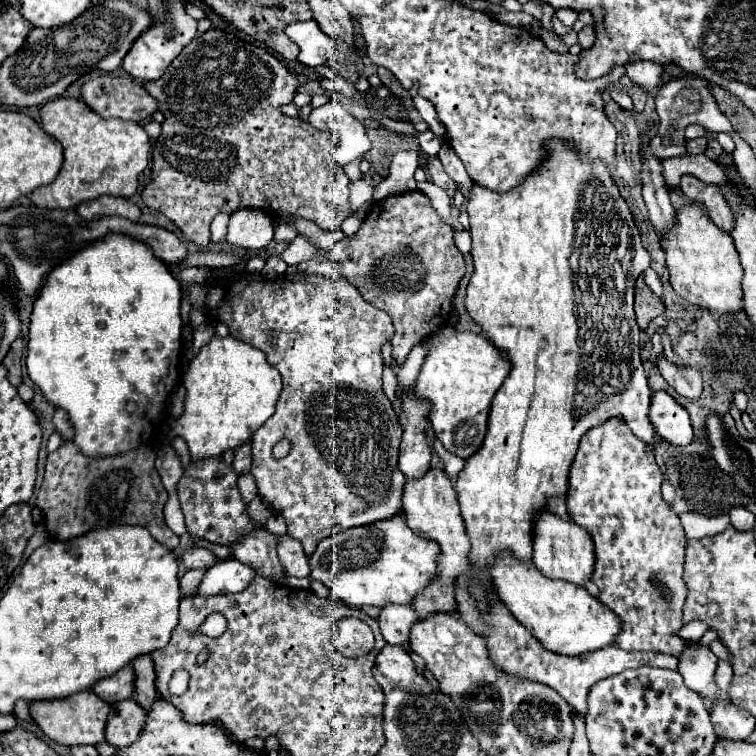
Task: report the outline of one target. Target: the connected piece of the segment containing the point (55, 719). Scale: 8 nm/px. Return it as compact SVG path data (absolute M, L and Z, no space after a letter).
M82 692L76 700L76 694L70 698L60 700L42 700L42 702L30 702L30 716L34 724L56 744L62 746L80 746L80 744L98 744L104 740L104 728L106 728L106 716L110 712L110 704L100 700L94 692Z

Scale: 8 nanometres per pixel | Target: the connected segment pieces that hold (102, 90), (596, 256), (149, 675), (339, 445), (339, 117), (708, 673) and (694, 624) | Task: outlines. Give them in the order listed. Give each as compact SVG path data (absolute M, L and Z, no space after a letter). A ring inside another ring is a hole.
M96 76L82 86L80 98L102 118L140 122L158 110L158 102L146 92L144 84L130 76Z
M550 138L544 144L544 158L534 174L528 174L520 186L506 194L474 184L468 192L468 216L472 236L474 274L466 290L466 312L484 330L490 342L504 350L512 360L512 370L494 396L488 434L482 448L466 460L456 480L458 502L466 522L466 534L472 542L474 576L488 586L492 612L480 614L466 586L468 576L458 578L458 618L476 634L486 638L490 658L500 670L534 678L554 688L572 708L586 714L586 694L590 686L626 668L640 668L642 654L624 652L608 646L582 656L560 656L546 650L534 636L504 608L492 590L488 566L496 550L510 548L518 558L532 556L532 520L546 506L546 500L568 490L568 470L576 454L578 442L592 426L608 418L620 418L634 430L654 454L654 428L648 420L652 390L648 386L640 360L640 328L634 316L634 282L650 266L650 254L640 242L640 232L632 220L626 200L620 196L610 170L600 160L588 160L576 154L572 140Z
M150 654L136 658L132 664L134 668L134 692L136 692L136 704L140 704L144 710L152 706L152 702L158 698L154 690L154 664Z
M282 276L272 282L250 282L244 284L244 290L238 286L232 302L226 302L222 286L208 288L202 284L190 290L190 302L194 308L222 306L222 314L212 316L226 322L234 338L262 350L270 366L282 374L284 388L276 404L276 412L252 436L250 472L256 478L258 492L272 510L284 516L288 534L302 542L304 552L310 556L320 540L336 532L368 526L402 514L402 492L406 484L404 474L398 470L402 430L392 402L382 390L384 364L380 348L390 340L394 330L390 316L370 306L344 278L330 280L318 276L306 276L302 280ZM282 438L290 440L292 450L286 458L276 460L272 456L272 446Z
M330 100L328 104L314 108L308 122L316 130L328 130L338 134L338 146L334 150L334 158L340 166L356 160L364 152L370 150L370 138L362 122L350 116L338 102Z
M692 642L678 656L676 670L682 674L686 686L702 686L702 692L714 698L716 696L716 684L714 684L716 664L718 664L718 658L710 652L708 646L698 646L696 642Z
M694 620L687 625L684 625L678 634L684 636L684 640L696 640L696 642L698 642L708 630L710 630L708 624L699 620Z

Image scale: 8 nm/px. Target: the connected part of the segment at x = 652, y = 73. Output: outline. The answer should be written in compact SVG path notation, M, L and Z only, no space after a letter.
M632 62L632 64L626 66L626 74L628 74L630 80L632 80L634 84L638 84L642 90L652 92L652 90L656 90L656 86L658 86L658 80L660 80L662 70L658 72L654 62Z

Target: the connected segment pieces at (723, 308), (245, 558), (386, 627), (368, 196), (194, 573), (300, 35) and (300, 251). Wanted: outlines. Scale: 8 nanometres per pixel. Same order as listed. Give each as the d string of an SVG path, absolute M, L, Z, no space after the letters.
M684 204L676 210L674 226L660 236L666 254L670 284L686 302L718 314L736 314L742 308L742 268L730 234L714 226L706 210L698 204Z
M266 530L250 532L246 538L242 538L242 542L238 542L238 546L232 546L234 558L238 558L242 564L254 566L254 570L258 570L258 574L262 574L264 578L280 582L286 574L272 542L274 536Z
M390 604L390 606L382 608L378 622L380 622L380 630L382 630L384 640L388 644L402 646L408 642L410 630L416 624L416 614L410 606Z
M358 180L358 182L352 182L350 184L350 206L352 206L352 212L356 208L360 208L364 202L372 200L372 194L374 194L374 184L368 182L368 180Z
M207 568L188 570L180 578L180 592L182 592L182 596L194 596L194 592L198 590L196 586L200 586L200 580L202 580L206 570Z
M314 20L292 22L286 26L284 32L300 48L298 60L306 66L326 64L336 50L334 40L326 32L322 32L322 28L316 26Z
M300 234L294 242L288 244L288 248L280 254L280 258L282 258L288 266L294 266L294 264L300 264L300 262L304 262L306 258L314 256L314 252L318 252L318 250Z

